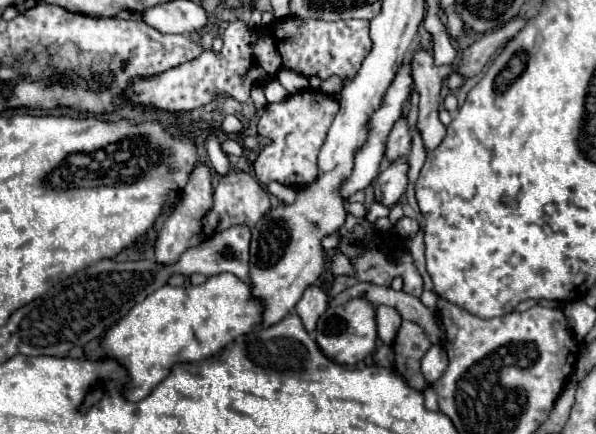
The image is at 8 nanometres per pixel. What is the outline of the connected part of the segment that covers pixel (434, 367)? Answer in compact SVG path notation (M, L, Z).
M432 345L426 355L422 357L422 373L428 383L434 383L446 369L448 365L448 355L440 345Z

